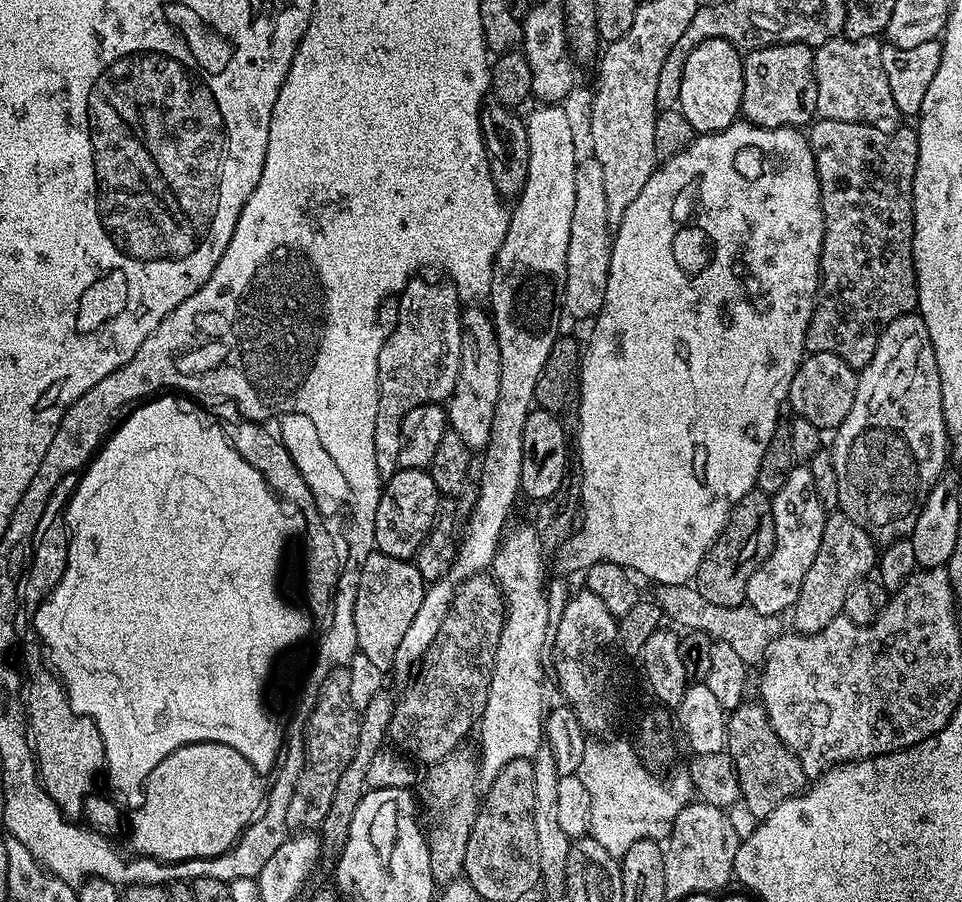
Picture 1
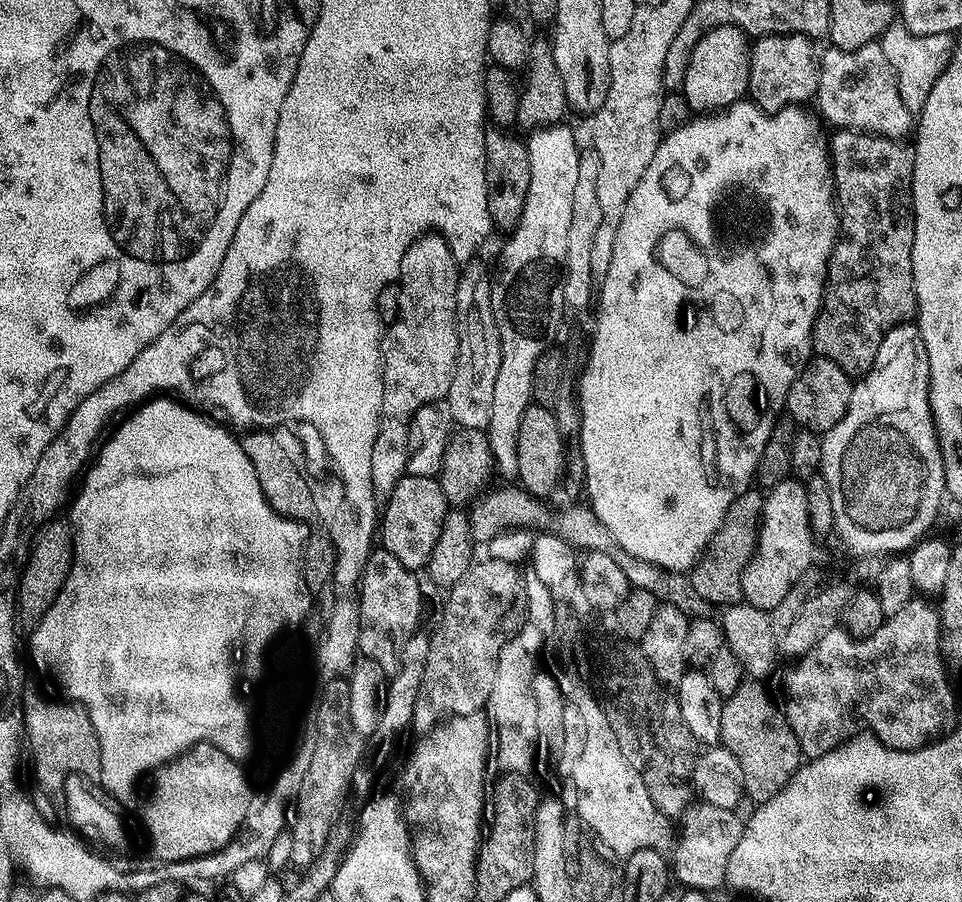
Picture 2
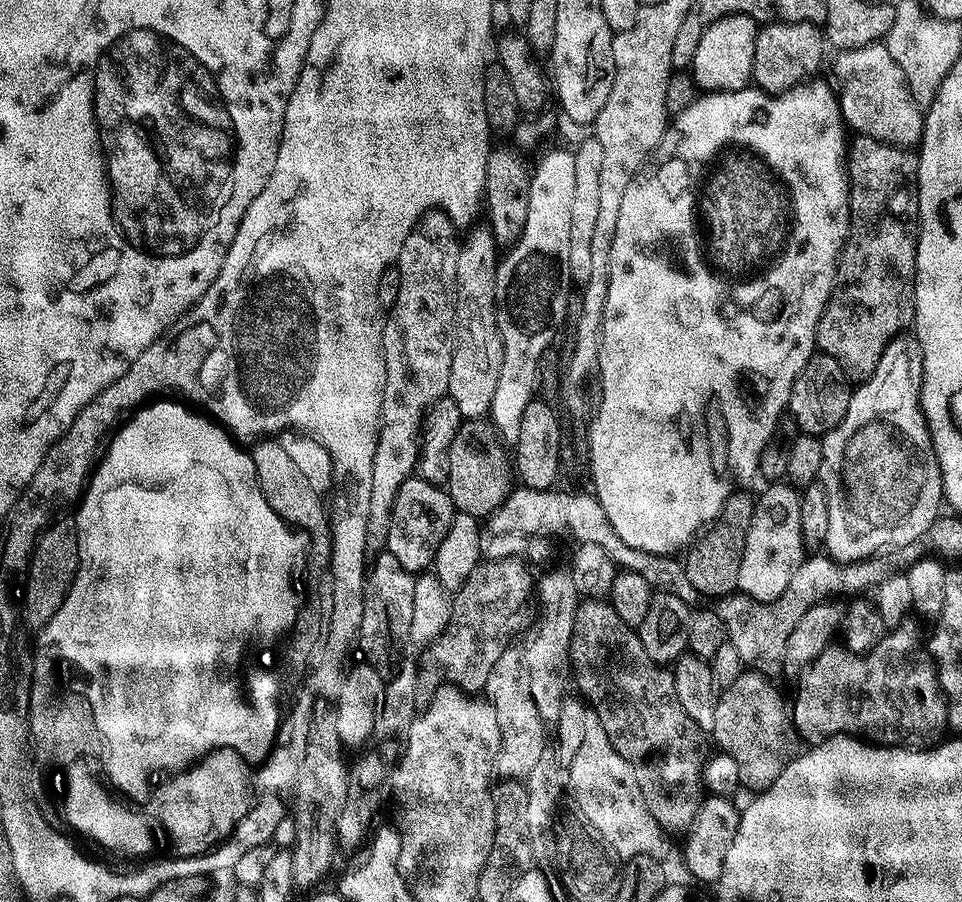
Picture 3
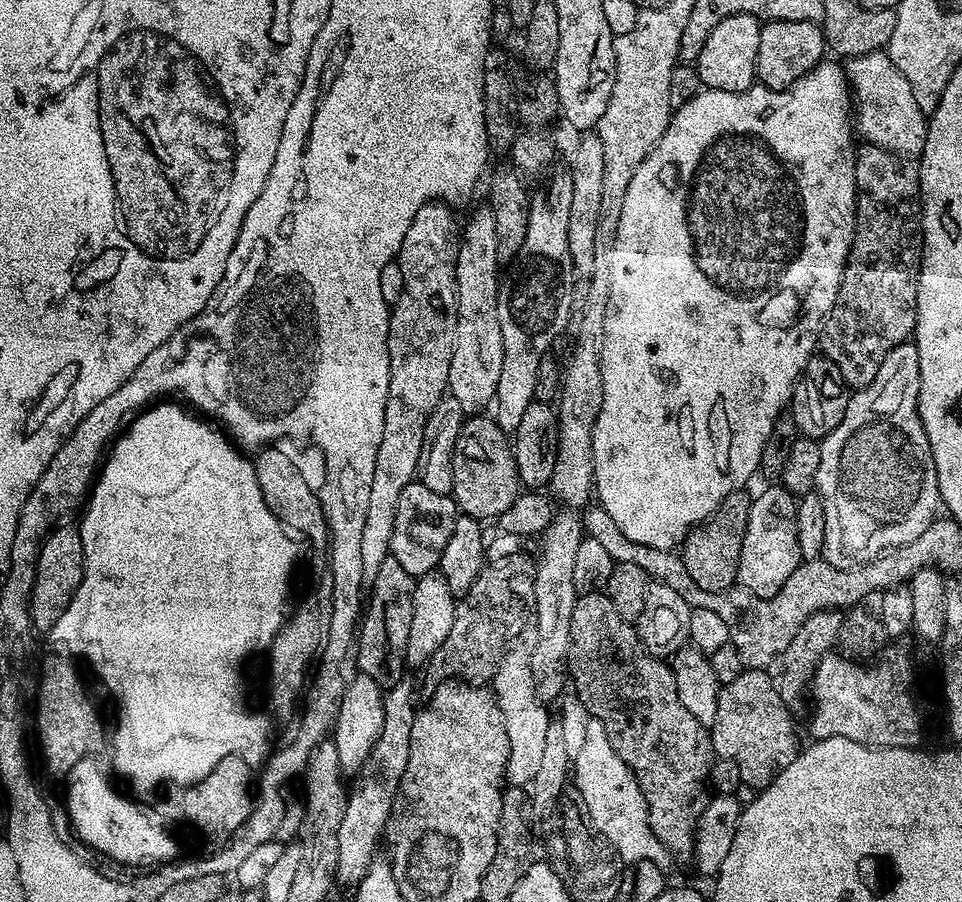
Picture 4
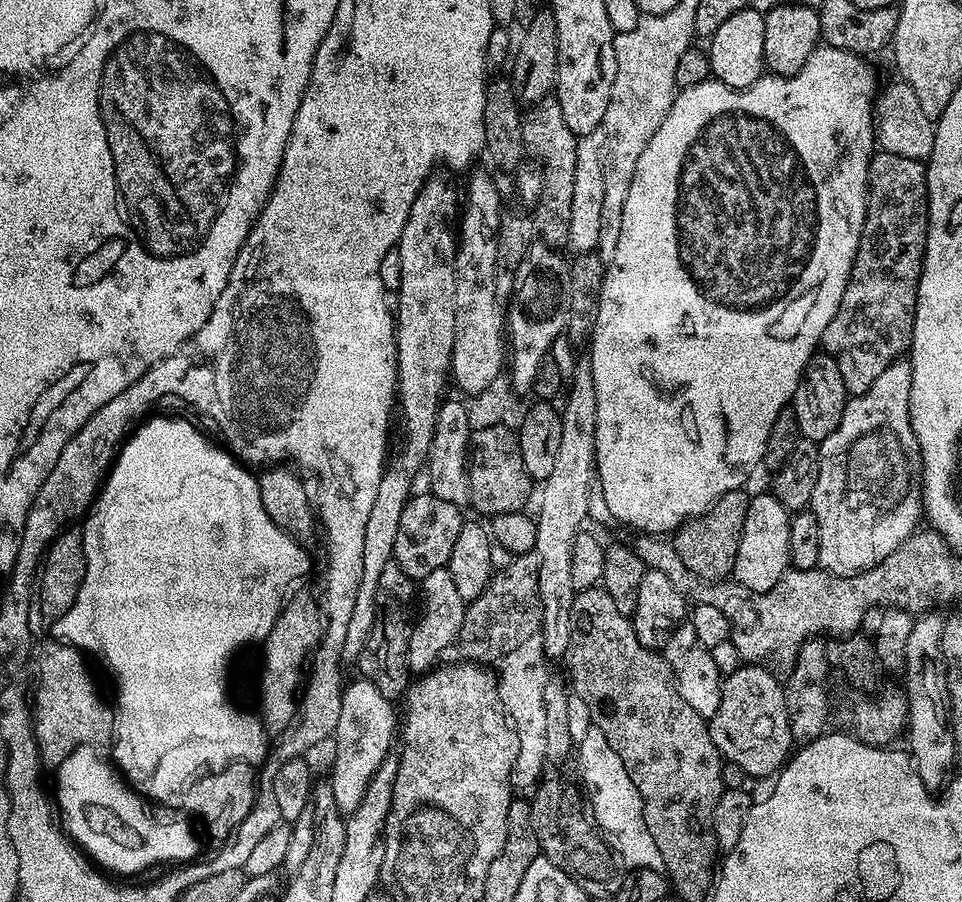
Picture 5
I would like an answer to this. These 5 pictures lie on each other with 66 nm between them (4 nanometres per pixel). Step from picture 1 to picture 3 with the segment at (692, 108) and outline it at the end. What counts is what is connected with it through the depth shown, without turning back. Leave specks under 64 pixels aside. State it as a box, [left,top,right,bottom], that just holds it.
[690,16,758,94]

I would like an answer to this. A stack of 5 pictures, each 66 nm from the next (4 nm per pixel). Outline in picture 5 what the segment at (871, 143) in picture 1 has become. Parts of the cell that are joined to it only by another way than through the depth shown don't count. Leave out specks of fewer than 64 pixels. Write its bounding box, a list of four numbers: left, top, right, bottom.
[820,150,928,397]

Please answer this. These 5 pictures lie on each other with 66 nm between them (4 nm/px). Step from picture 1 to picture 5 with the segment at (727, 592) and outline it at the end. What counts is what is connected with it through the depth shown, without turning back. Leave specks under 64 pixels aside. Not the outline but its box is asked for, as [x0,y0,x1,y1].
[670,490,749,582]

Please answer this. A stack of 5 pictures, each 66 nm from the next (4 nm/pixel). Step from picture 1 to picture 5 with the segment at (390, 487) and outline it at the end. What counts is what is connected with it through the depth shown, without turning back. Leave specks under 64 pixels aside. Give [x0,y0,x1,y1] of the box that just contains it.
[392,494,466,582]

